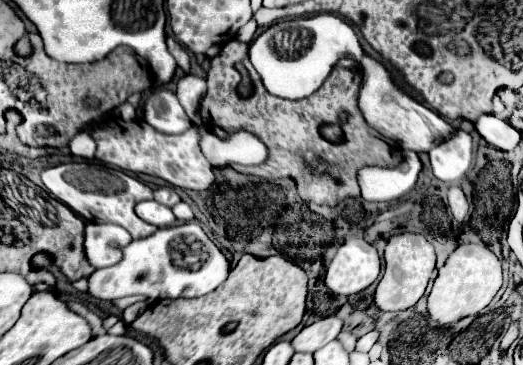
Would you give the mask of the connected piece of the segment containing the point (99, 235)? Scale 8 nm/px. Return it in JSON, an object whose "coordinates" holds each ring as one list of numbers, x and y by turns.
{"coordinates":[[89,222,85,228,85,252,93,268,113,266,121,260,123,248,129,244,129,234,117,224]]}

